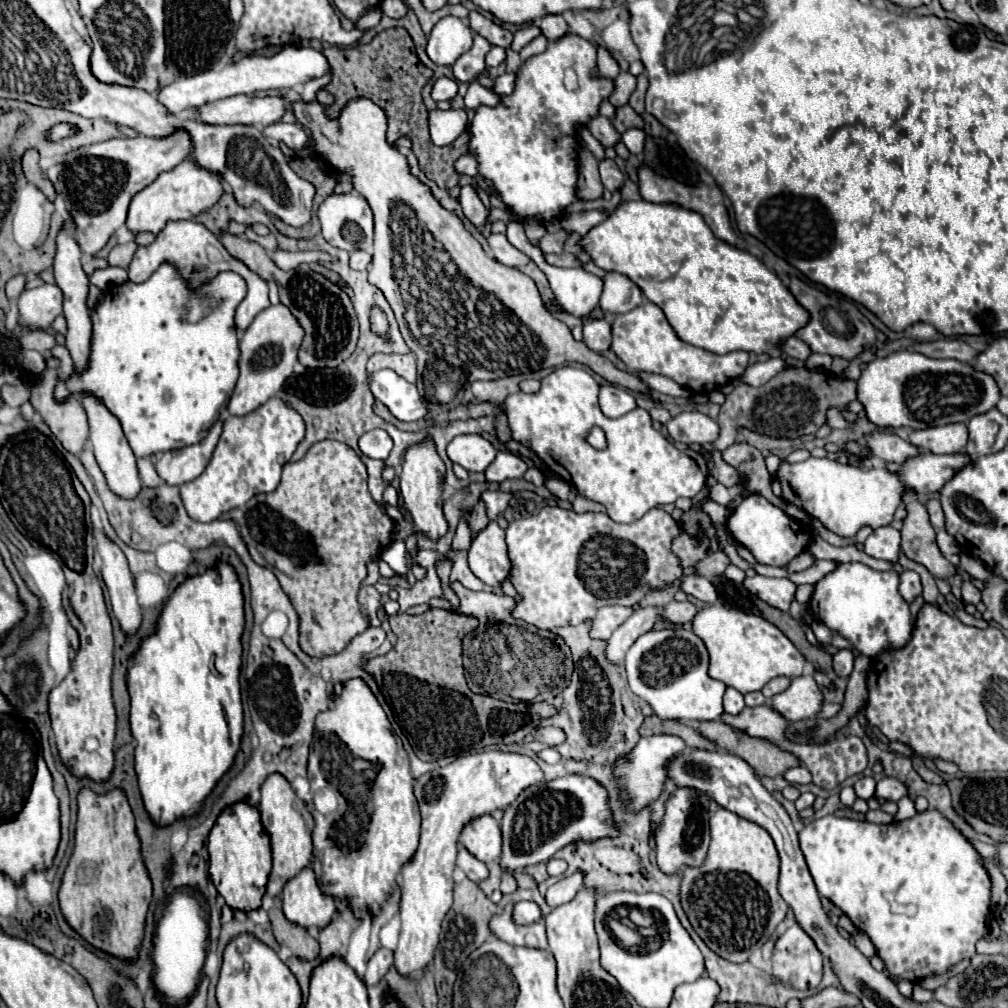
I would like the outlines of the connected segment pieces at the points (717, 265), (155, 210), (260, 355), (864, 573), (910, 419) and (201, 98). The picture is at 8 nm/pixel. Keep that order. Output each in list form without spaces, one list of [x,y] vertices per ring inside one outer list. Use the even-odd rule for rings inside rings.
[[[646,200],[624,202],[582,238],[582,246],[602,270],[614,270],[632,278],[642,288],[644,296],[664,310],[668,322],[684,342],[712,354],[744,350],[780,356],[780,342],[788,340],[810,322],[808,310],[796,302],[788,286],[760,258],[718,240],[700,214],[674,204],[652,204]]]
[[[188,158],[182,164],[178,164],[172,172],[160,174],[150,186],[146,186],[132,198],[126,224],[132,232],[158,234],[170,220],[192,220],[200,212],[212,208],[222,194],[224,194],[222,176],[198,166],[192,158]]]
[[[284,304],[268,306],[254,318],[254,322],[240,336],[240,360],[238,360],[240,378],[228,402],[230,414],[244,416],[256,410],[258,406],[262,406],[272,396],[276,396],[276,392],[280,392],[284,382],[294,372],[302,338],[304,338],[304,328]]]
[[[857,562],[854,566],[840,566],[840,572],[842,574],[831,572],[815,584],[808,602],[814,620],[844,636],[860,654],[868,658],[876,658],[888,648],[904,648],[912,636],[912,624],[908,602],[898,592],[900,574],[896,570],[876,571]]]
[[[902,350],[902,352],[894,352],[886,358],[876,358],[874,362],[870,362],[866,366],[866,370],[862,370],[862,376],[858,380],[858,400],[864,404],[868,420],[874,422],[878,428],[908,426],[914,430],[922,430],[922,428],[944,426],[944,424],[952,424],[952,422],[966,424],[972,416],[984,414],[990,408],[994,408],[1000,400],[1000,390],[998,390],[996,380],[990,374],[980,372],[980,370],[972,368],[970,364],[964,364],[960,360],[934,360],[920,352]],[[916,402],[922,402],[922,406],[914,408]]]
[[[284,46],[280,54],[274,56],[244,56],[240,62],[228,64],[224,70],[214,72],[202,72],[196,76],[184,76],[174,80],[168,86],[162,86],[158,90],[158,102],[166,106],[168,114],[180,114],[182,110],[190,110],[196,106],[204,106],[222,98],[230,98],[236,94],[254,94],[256,90],[284,90],[284,88],[302,88],[308,80],[320,78],[330,72],[328,58],[314,50],[314,48],[296,48],[296,46]]]

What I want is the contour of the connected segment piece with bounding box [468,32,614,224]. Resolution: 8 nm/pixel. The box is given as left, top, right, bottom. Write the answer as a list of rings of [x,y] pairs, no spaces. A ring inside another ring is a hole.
[[[566,32],[560,40],[548,42],[542,54],[528,58],[516,72],[516,88],[510,96],[500,96],[496,106],[478,106],[476,114],[468,126],[470,142],[468,152],[476,158],[478,174],[494,184],[500,200],[506,204],[510,212],[514,212],[520,220],[536,220],[542,224],[560,218],[564,210],[578,200],[576,182],[578,182],[578,150],[580,138],[576,136],[578,128],[586,126],[586,122],[598,116],[600,102],[614,92],[614,80],[596,76],[596,44],[586,38],[580,38],[574,32]],[[566,68],[574,68],[578,72],[580,90],[570,92],[562,84],[562,76]]]

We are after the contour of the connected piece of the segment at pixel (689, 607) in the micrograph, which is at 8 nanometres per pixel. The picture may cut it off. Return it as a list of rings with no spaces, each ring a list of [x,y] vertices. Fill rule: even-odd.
[[[668,602],[660,608],[660,618],[670,622],[670,624],[686,624],[692,620],[692,616],[696,616],[696,606],[690,602]]]

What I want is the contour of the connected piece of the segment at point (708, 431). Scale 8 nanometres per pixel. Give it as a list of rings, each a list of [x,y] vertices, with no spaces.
[[[682,412],[666,424],[670,436],[684,444],[710,444],[718,438],[718,424],[702,412]]]

